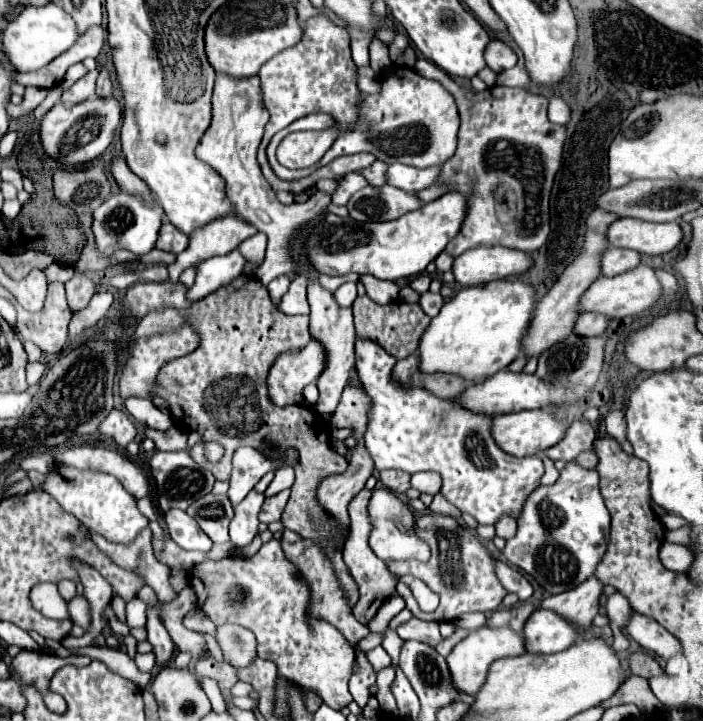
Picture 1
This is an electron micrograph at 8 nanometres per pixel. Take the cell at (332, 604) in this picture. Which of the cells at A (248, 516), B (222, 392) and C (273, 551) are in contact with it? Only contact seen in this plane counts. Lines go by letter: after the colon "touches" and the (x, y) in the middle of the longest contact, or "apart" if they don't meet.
A: apart
B: touches (332, 569)
C: touches (310, 598)

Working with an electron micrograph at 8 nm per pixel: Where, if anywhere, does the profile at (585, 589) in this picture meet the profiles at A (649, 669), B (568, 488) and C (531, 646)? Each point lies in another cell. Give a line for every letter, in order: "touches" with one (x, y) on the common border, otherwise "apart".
A: apart
B: touches (570, 588)
C: touches (563, 618)

